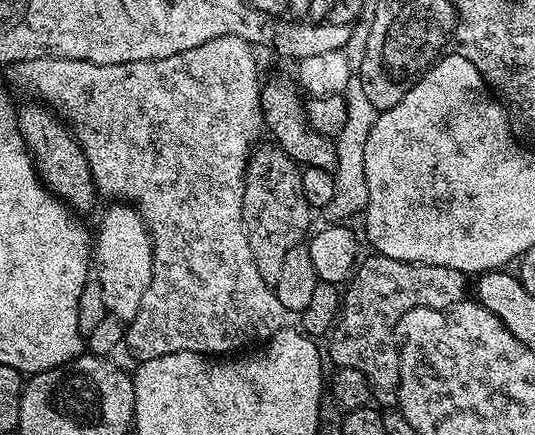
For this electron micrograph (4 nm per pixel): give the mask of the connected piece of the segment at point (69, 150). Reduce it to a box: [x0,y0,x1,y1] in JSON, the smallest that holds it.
[17,100,100,212]

